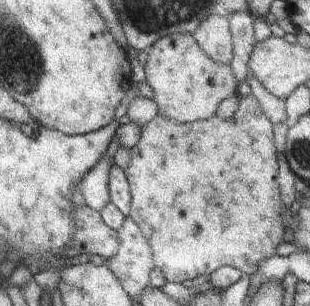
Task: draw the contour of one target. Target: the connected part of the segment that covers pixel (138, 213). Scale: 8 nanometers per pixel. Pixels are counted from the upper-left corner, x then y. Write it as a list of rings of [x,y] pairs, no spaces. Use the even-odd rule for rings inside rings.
[[[249,94],[247,97],[239,98],[237,110],[230,118],[224,120],[213,116],[208,120],[180,124],[159,113],[151,123],[143,127],[141,141],[131,150],[130,166],[126,169],[134,201],[130,216],[139,225],[151,245],[156,267],[163,270],[169,282],[187,283],[199,275],[210,276],[223,266],[238,269],[243,275],[251,276],[259,262],[277,255],[277,247],[282,243],[284,232],[283,214],[286,212],[285,205],[281,201],[281,191],[279,191],[277,155],[281,152],[279,145],[275,145],[275,121],[271,121],[271,117],[267,117],[267,109],[263,109],[263,105],[259,105],[259,97]]]

